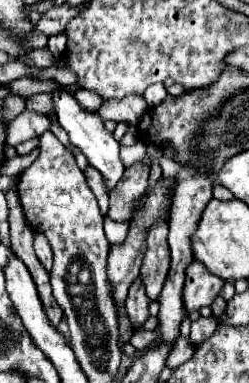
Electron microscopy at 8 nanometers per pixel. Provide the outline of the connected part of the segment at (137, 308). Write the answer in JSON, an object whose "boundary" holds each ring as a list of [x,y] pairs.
{"boundary":[[[141,279],[133,281],[129,295],[127,295],[127,301],[125,301],[125,307],[127,307],[131,327],[135,331],[143,329],[145,321],[149,319],[149,297],[145,295],[145,285]]]}

